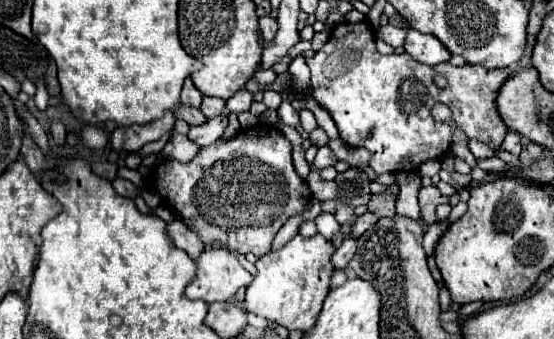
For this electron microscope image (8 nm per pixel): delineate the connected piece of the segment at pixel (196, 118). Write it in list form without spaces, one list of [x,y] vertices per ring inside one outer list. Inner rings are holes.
[[[182,103],[176,107],[174,115],[176,115],[176,117],[180,117],[180,119],[184,119],[188,125],[200,125],[200,123],[204,123],[204,121],[206,121],[206,117],[200,113],[200,109],[186,107],[186,105],[182,105]]]

